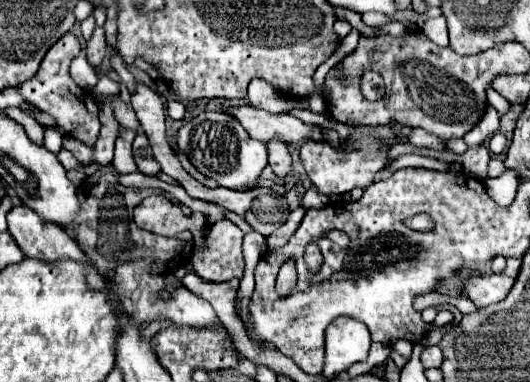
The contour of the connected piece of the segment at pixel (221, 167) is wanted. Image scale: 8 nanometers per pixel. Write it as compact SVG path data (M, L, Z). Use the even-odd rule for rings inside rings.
M203 111L185 121L177 131L177 147L189 157L193 167L227 189L253 189L267 165L267 147L247 135L241 123L225 111Z

